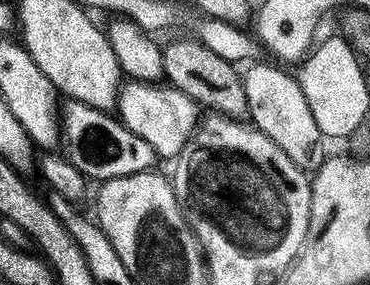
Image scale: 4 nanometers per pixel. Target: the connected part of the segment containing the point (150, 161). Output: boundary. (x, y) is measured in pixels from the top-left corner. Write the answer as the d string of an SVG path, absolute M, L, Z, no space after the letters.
M70 102L61 109L60 127L66 149L64 155L76 171L94 182L124 178L128 174L149 172L155 167L156 155L152 146L134 134L117 115L87 104Z

